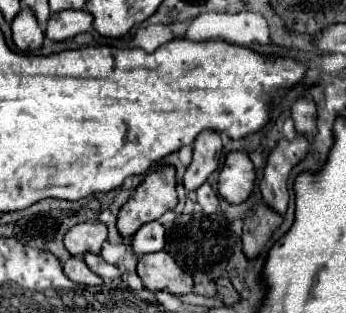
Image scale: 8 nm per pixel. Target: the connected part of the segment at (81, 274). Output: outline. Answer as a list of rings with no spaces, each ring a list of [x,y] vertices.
[[[71,256],[65,264],[63,264],[63,270],[65,270],[65,276],[69,276],[69,280],[77,282],[77,284],[85,284],[85,286],[95,286],[95,284],[101,284],[103,280],[93,274],[87,264],[81,260],[81,258],[75,258]]]

